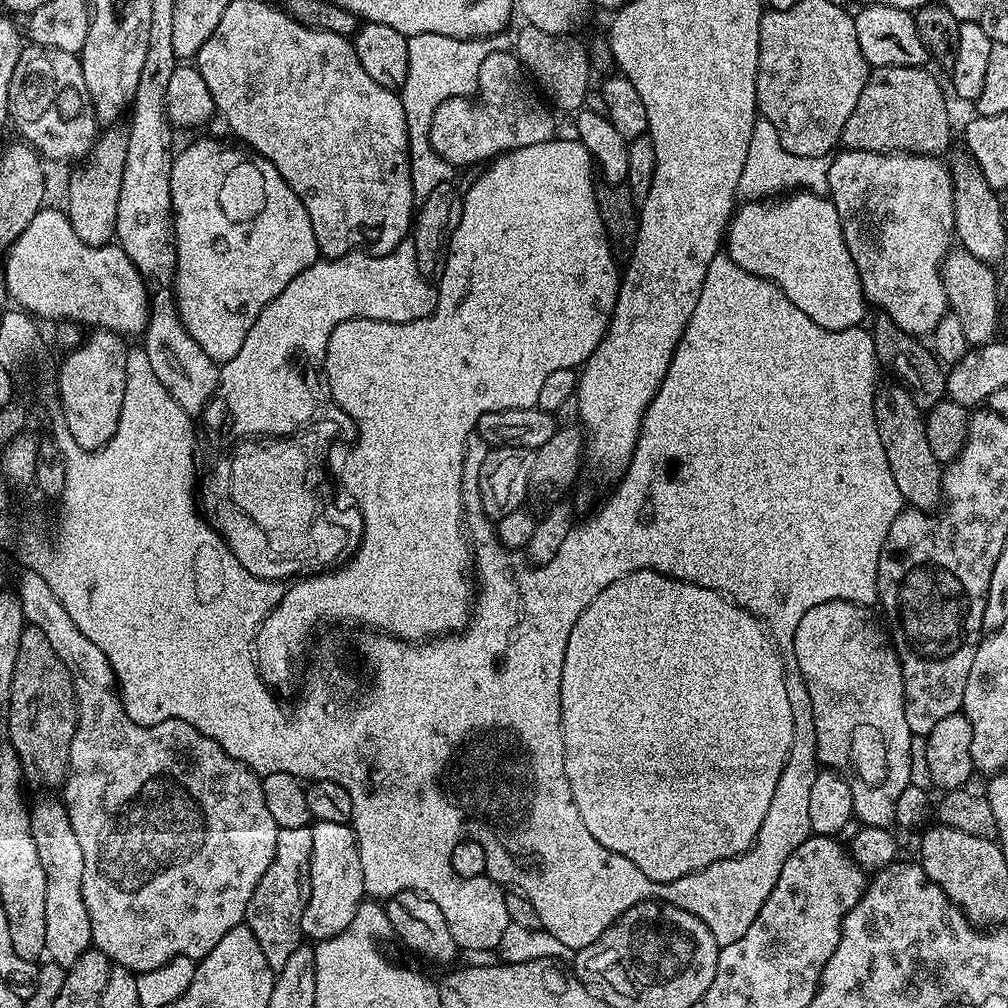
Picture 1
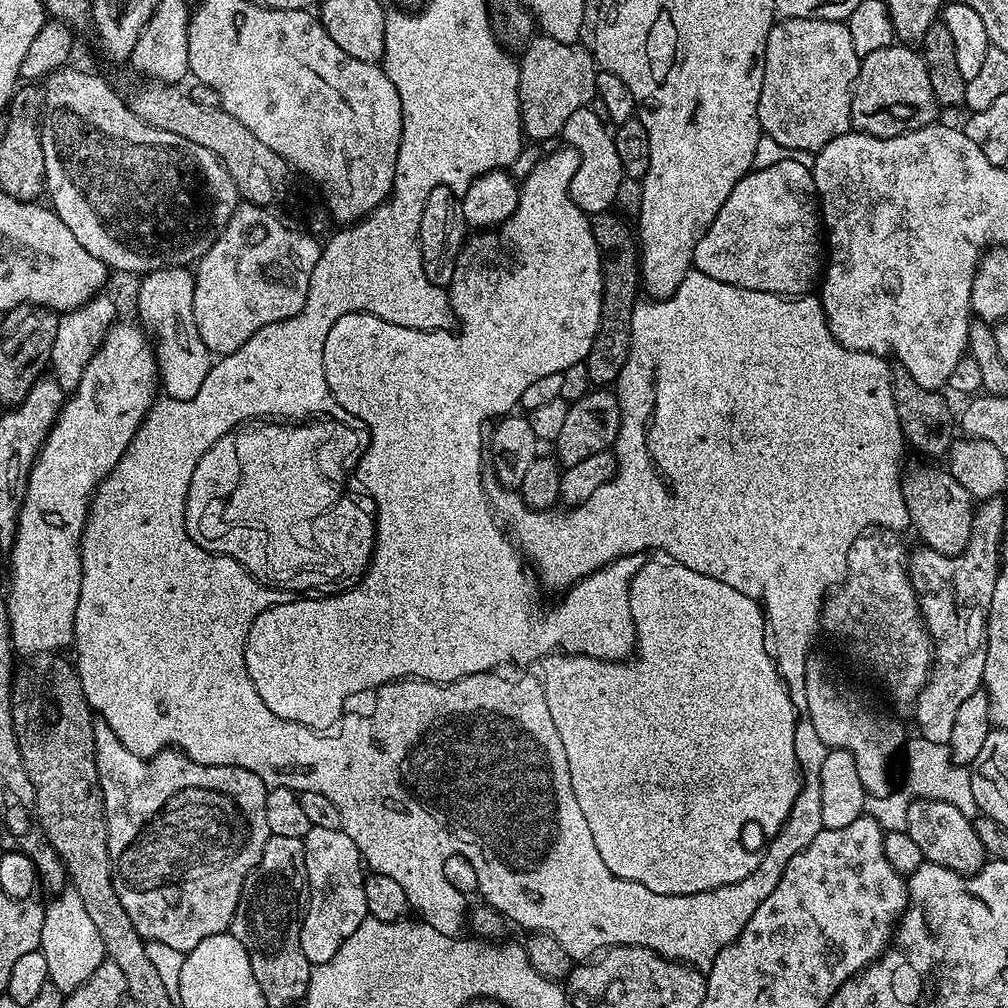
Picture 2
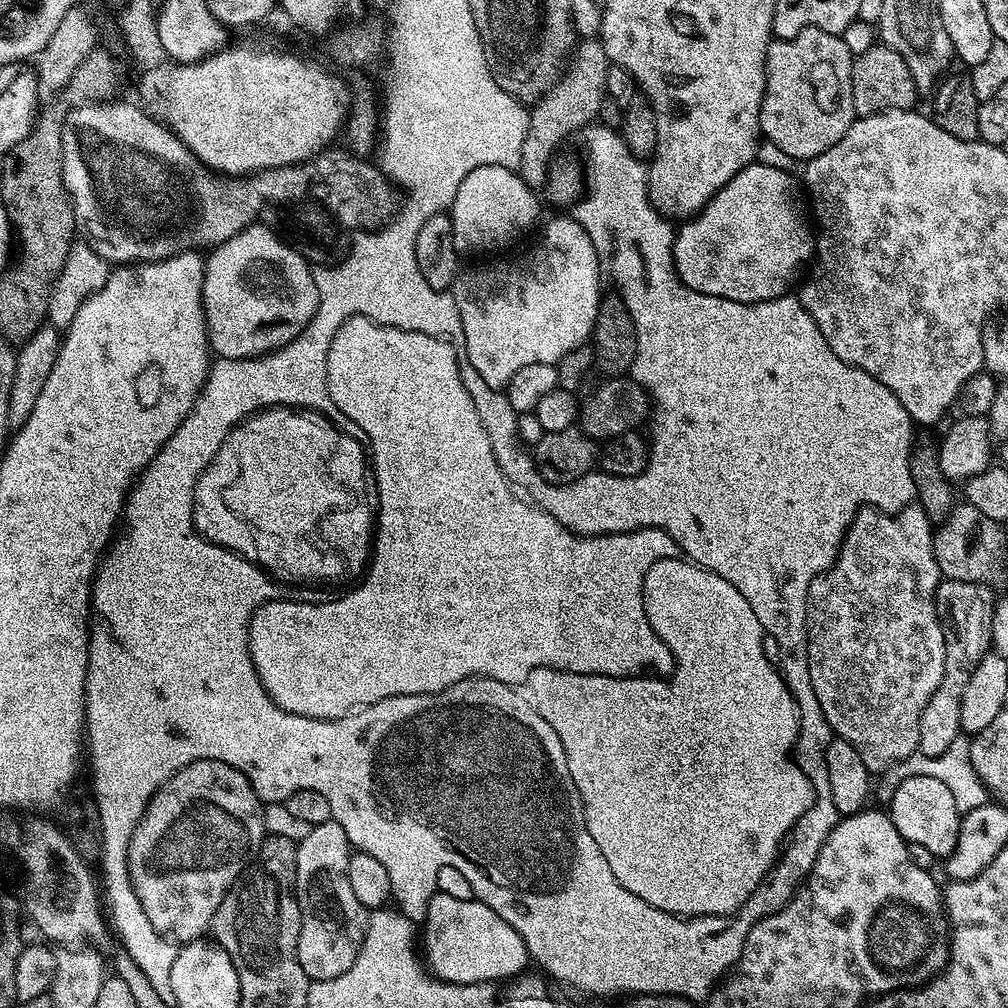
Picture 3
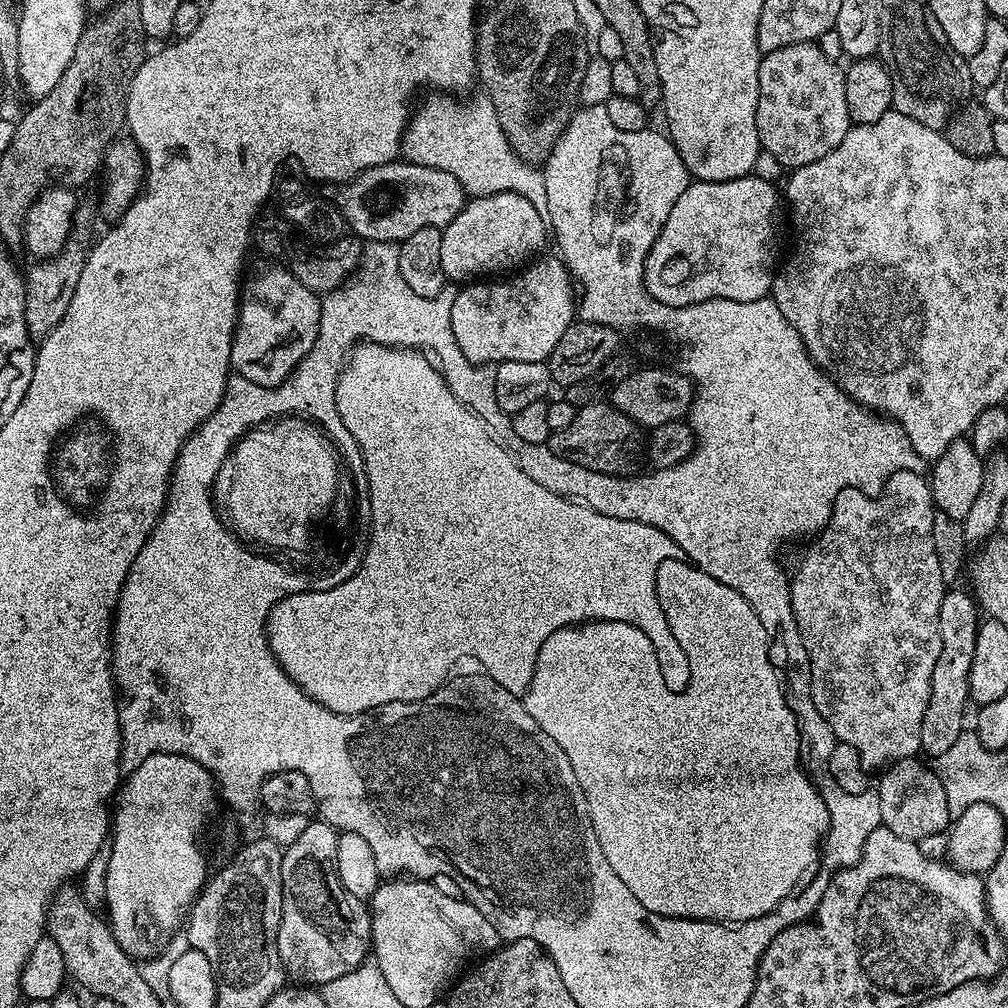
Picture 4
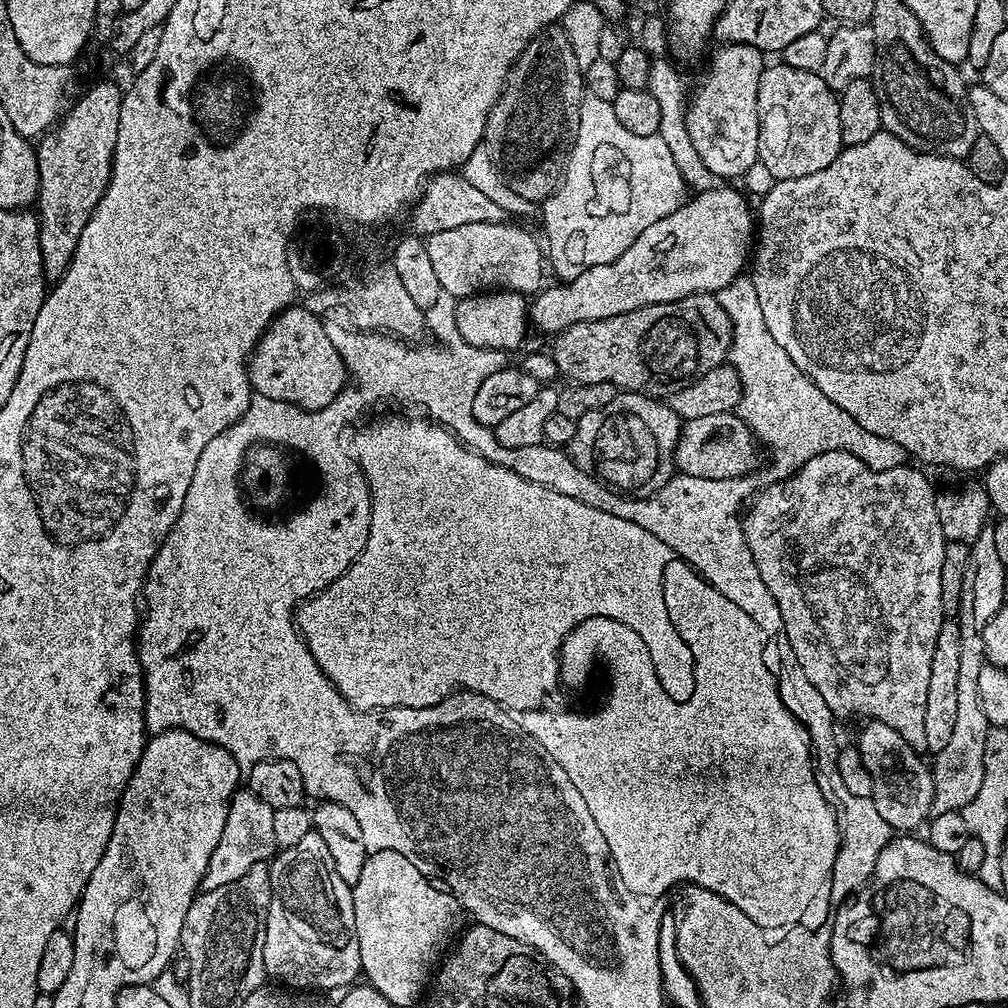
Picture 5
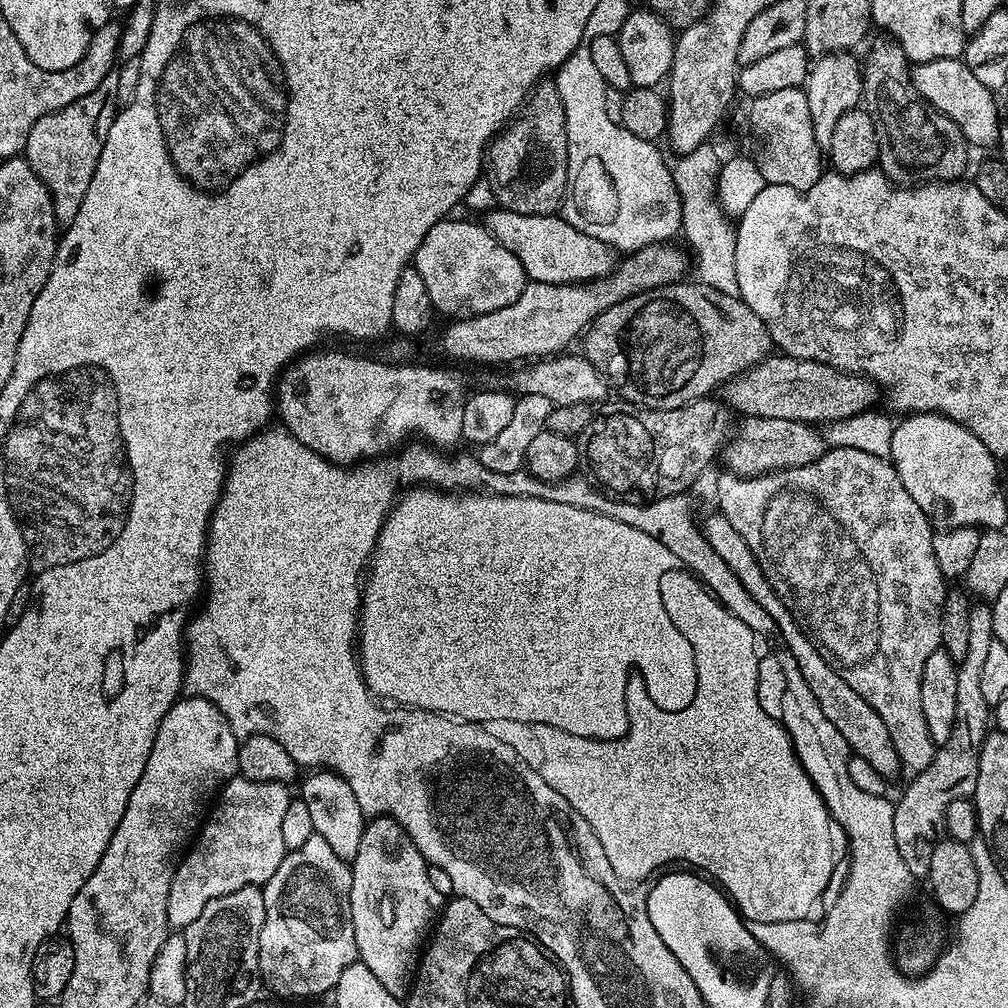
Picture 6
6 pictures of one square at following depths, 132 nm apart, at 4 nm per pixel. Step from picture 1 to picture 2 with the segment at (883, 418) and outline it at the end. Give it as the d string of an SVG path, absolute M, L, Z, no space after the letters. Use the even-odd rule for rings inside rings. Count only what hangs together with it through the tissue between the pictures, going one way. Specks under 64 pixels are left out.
M920 462L917 468L903 473L904 497L908 511L908 523L921 536L923 547L938 550L943 556L957 556L966 550L976 517L974 498L943 467L931 468L931 463Z

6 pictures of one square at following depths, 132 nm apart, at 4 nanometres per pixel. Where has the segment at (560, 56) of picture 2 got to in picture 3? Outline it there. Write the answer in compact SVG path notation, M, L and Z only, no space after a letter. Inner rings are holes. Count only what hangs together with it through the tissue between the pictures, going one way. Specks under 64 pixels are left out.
M583 39L575 47L558 87L549 91L531 107L520 164L516 170L533 191L543 191L558 146L570 134L580 128L585 129L599 117L601 104L607 99L606 79L611 67L611 60L599 39Z

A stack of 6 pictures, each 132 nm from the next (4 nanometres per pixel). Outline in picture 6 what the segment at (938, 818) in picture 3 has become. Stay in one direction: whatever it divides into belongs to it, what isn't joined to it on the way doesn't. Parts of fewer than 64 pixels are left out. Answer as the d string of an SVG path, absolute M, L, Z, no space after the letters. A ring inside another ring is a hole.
M712 510L704 524L702 520L702 531L714 554L718 554L718 558L722 558L722 562L726 562L730 570L734 570L734 574L742 582L742 586L750 590L750 596L758 602L758 606L762 606L762 610L766 610L770 618L774 618L776 632L784 639L784 644L792 655L791 663L796 664L802 678L806 678L806 686L810 686L814 698L818 698L818 706L822 706L822 714L830 718L830 726L834 726L834 730L838 730L838 734L846 738L849 749L855 755L866 758L866 762L870 762L870 766L874 766L874 770L878 770L878 774L882 774L889 782L895 781L895 776L902 772L902 765L898 750L894 750L894 742L890 738L886 722L882 722L882 718L878 718L878 710L874 710L874 706L870 706L870 702L866 702L866 698L862 698L862 694L858 694L858 690L854 690L854 686L850 686L846 678L842 678L835 668L831 668L826 658L822 658L786 602L782 602L774 586L770 586L766 574L758 566L758 558L754 558L750 546L746 546L746 538L742 538L742 534L738 534L738 530L734 530L734 526L730 526L728 519L718 510Z

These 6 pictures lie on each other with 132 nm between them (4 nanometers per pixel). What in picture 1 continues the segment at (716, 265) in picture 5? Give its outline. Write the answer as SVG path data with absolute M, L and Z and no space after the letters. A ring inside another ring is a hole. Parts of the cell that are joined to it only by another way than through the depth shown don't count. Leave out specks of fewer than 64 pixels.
M792 190L783 198L771 202L764 198L744 202L741 208L739 205L733 211L728 221L726 254L742 270L771 280L786 294L786 298L790 298L790 302L794 302L794 306L798 306L798 310L802 310L802 314L806 314L806 318L826 330L837 332L865 323L864 311L869 311L870 305L864 298L864 287L854 266L854 258L850 258L850 250L846 250L846 238L842 234L838 210L834 210L834 202L827 195Z

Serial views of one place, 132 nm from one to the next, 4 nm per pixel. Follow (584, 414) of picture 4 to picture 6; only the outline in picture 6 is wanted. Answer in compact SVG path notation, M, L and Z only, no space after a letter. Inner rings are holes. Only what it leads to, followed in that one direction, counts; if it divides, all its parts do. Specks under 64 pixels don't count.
M720 398L695 400L686 406L670 410L642 408L629 403L625 403L623 407L617 412L608 412L605 416L593 415L590 426L586 426L582 434L582 456L586 461L586 468L588 464L589 470L593 472L591 475L609 493L620 498L629 496L637 501L647 502L687 493L687 488L711 466L712 459L721 455L724 445L734 432L734 413Z

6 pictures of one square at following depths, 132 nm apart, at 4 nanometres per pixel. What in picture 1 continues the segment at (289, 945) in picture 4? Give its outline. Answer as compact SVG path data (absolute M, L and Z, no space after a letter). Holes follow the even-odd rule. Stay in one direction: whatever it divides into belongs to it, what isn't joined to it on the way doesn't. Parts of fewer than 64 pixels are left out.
M315 821L311 825L312 837L314 838L314 850L310 850L310 886L308 887L308 901L304 903L302 914L301 933L308 936L312 942L329 940L335 935L346 930L354 919L355 911L358 910L361 901L365 899L364 879L362 878L362 862L358 854L360 843L356 840L356 832L351 823Z

